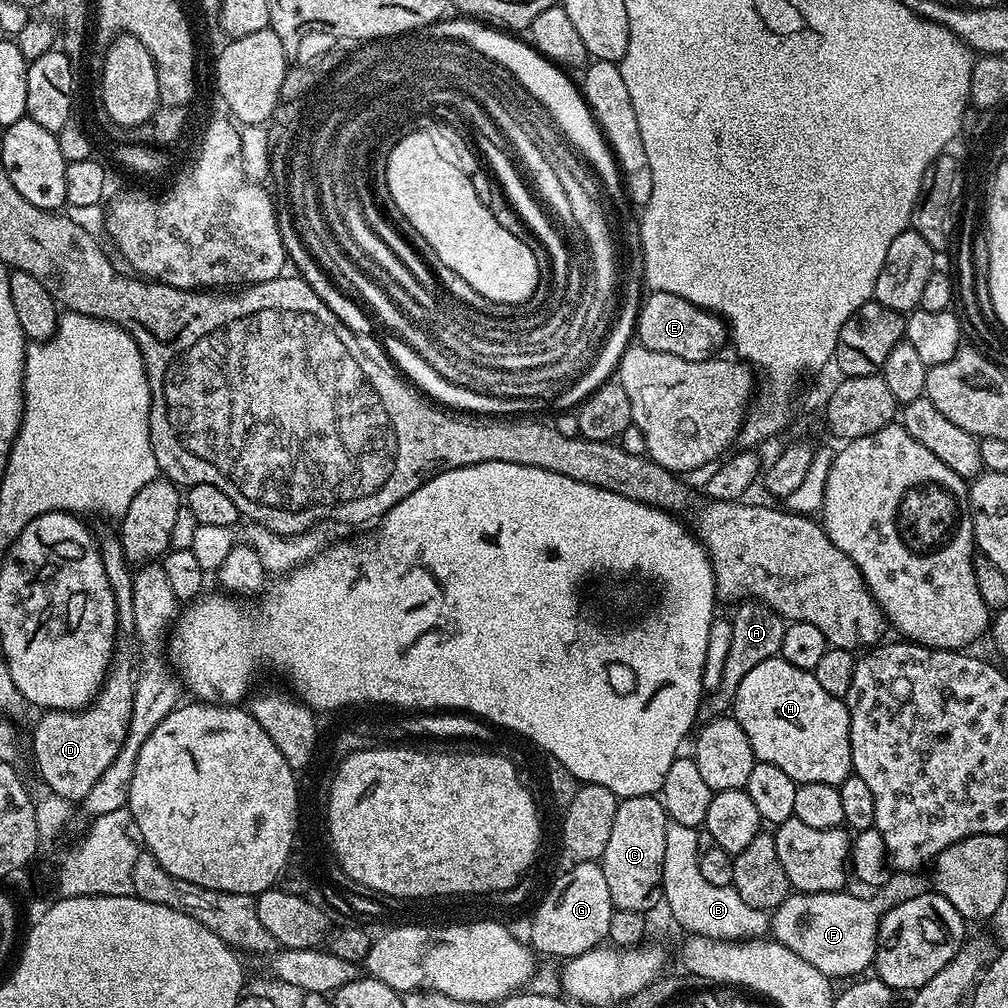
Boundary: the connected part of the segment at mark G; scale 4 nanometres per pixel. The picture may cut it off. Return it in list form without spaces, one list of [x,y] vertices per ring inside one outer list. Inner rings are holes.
[[[599,863],[575,864],[561,871],[561,876],[548,888],[532,916],[532,940],[537,953],[571,958],[589,952],[608,940],[610,918],[614,911],[610,898],[610,886],[606,886],[606,874]],[[540,951],[540,952],[539,952]]]

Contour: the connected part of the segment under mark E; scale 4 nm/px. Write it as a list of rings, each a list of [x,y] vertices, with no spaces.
[[[649,291],[647,295],[640,301],[634,333],[643,348],[658,350],[658,354],[674,354],[686,358],[686,362],[702,362],[713,359],[719,353],[716,351],[729,343],[730,333],[723,316],[700,308],[678,294]]]

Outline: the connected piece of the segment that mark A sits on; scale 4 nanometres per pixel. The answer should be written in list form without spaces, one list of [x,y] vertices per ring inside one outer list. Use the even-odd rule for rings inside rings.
[[[744,602],[737,608],[740,609],[737,610],[736,616],[731,617],[730,651],[726,653],[726,667],[722,669],[722,682],[717,688],[711,689],[706,700],[706,708],[709,708],[712,714],[724,714],[731,709],[732,700],[738,690],[738,682],[742,682],[742,678],[746,678],[746,674],[750,674],[750,670],[754,670],[758,662],[766,662],[772,656],[780,655],[782,634],[786,627],[784,617],[759,602]]]

